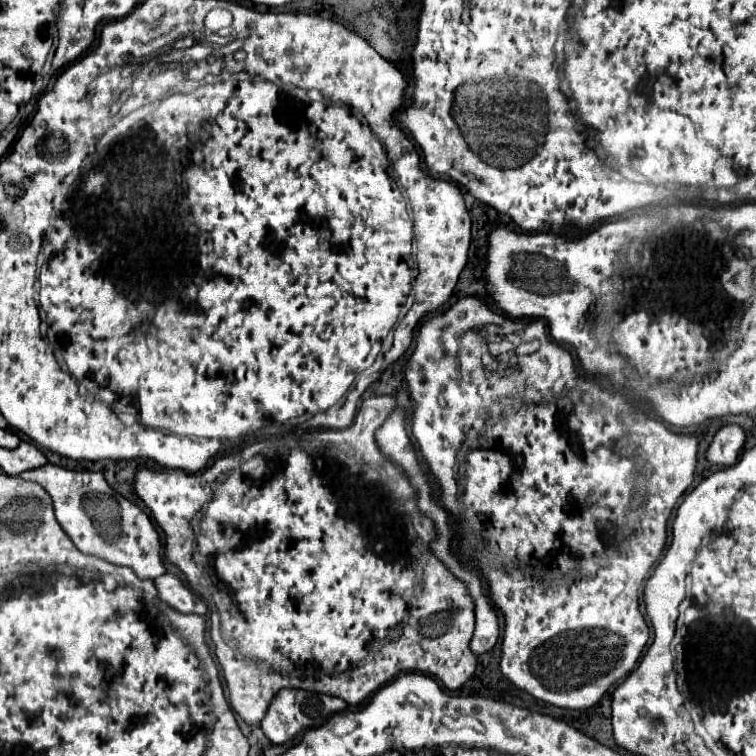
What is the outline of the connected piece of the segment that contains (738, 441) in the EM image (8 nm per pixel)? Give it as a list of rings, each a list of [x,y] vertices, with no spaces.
[[[732,424],[720,428],[706,450],[706,460],[716,466],[732,466],[738,458],[740,448],[744,446],[744,440],[746,434],[740,426]]]

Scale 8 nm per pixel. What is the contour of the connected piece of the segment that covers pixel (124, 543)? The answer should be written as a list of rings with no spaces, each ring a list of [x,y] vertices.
[[[44,464],[40,468],[22,472],[20,476],[24,480],[38,482],[50,494],[50,498],[54,502],[54,514],[56,514],[58,524],[62,526],[62,530],[68,534],[68,538],[74,542],[74,546],[80,552],[98,556],[98,558],[102,558],[110,564],[116,564],[116,566],[132,568],[134,574],[144,580],[146,578],[154,580],[166,572],[164,562],[162,562],[162,554],[160,554],[160,538],[158,538],[158,532],[152,526],[150,518],[136,504],[132,504],[130,500],[126,500],[118,492],[114,492],[100,472],[74,472],[74,470],[66,470],[62,466],[56,466],[56,464]]]

